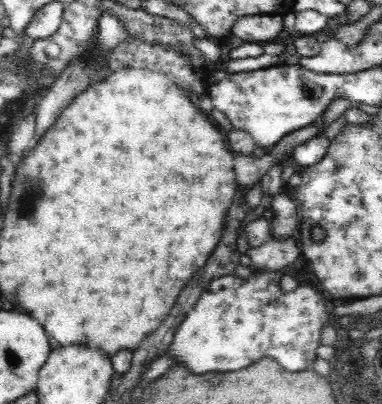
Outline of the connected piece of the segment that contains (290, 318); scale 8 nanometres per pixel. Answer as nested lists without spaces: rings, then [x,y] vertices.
[[[257,268],[247,279],[239,278],[234,273],[214,279],[173,335],[168,349],[171,350],[175,363],[187,365],[197,375],[207,371],[237,371],[263,357],[273,357],[287,371],[312,369],[312,363],[318,358],[315,351],[320,346],[321,330],[325,324],[329,324],[327,307],[323,297],[311,287],[297,287],[283,293],[279,282],[286,272],[287,270],[261,272]]]

